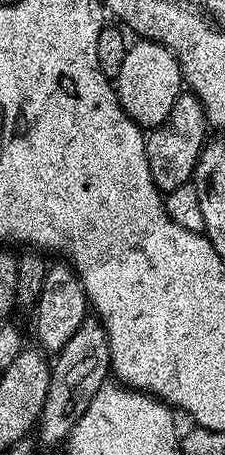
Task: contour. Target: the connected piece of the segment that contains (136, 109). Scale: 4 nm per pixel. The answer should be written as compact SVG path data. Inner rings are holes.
M139 39L128 46L121 73L117 73L113 82L121 109L144 129L159 127L161 121L169 117L169 109L173 109L177 97L185 91L177 57L165 45L155 43L152 39Z

